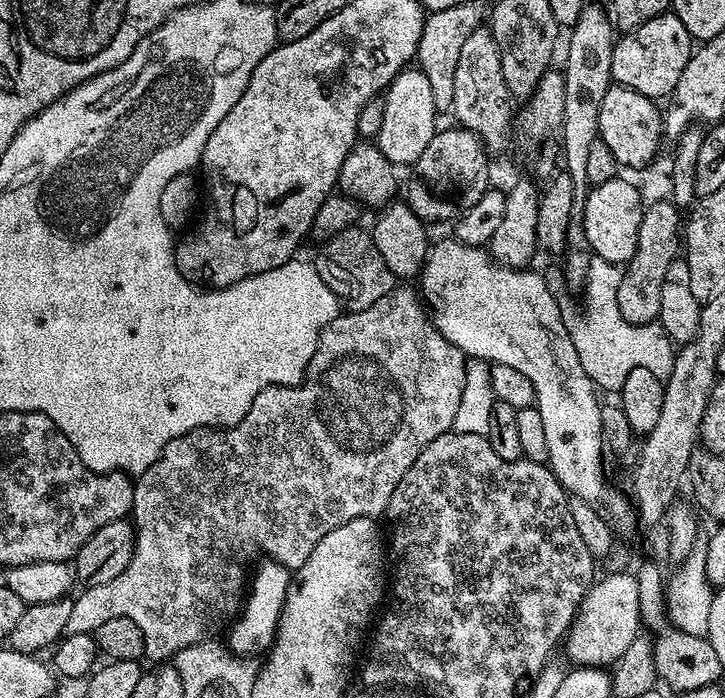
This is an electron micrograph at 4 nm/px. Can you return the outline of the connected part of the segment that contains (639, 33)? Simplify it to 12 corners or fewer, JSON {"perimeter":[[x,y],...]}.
{"perimeter":[[669,10],[613,46],[612,79],[671,97],[694,51]]}

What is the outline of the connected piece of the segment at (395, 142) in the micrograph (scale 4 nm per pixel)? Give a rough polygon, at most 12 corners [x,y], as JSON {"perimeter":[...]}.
{"perimeter":[[393,78],[374,142],[394,166],[415,165],[438,131],[430,78]]}

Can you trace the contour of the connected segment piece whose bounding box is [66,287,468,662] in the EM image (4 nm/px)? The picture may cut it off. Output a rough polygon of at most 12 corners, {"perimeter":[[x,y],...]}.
{"perimeter":[[415,291],[134,480],[130,566],[66,633],[152,662],[239,617],[453,431],[466,357]]}

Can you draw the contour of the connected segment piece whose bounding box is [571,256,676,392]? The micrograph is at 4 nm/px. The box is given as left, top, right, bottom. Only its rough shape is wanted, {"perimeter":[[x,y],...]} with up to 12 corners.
{"perimeter":[[589,259],[582,330],[582,368],[618,392],[633,369],[666,382],[675,345],[659,323],[621,313],[623,271]]}

